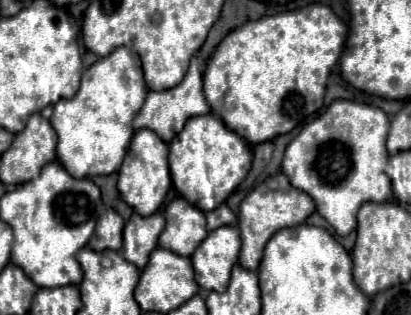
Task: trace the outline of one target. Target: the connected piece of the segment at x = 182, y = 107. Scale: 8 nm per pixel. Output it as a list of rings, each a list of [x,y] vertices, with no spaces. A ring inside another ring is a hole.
[[[194,56],[190,60],[190,68],[188,68],[184,80],[178,86],[174,86],[170,90],[162,90],[162,92],[150,90],[144,100],[144,106],[140,108],[140,112],[134,118],[134,130],[150,128],[168,144],[174,138],[174,134],[178,134],[182,130],[182,126],[186,124],[188,118],[198,116],[198,114],[208,114],[210,106],[202,94],[202,66],[200,64],[204,64],[204,60],[200,56]]]

